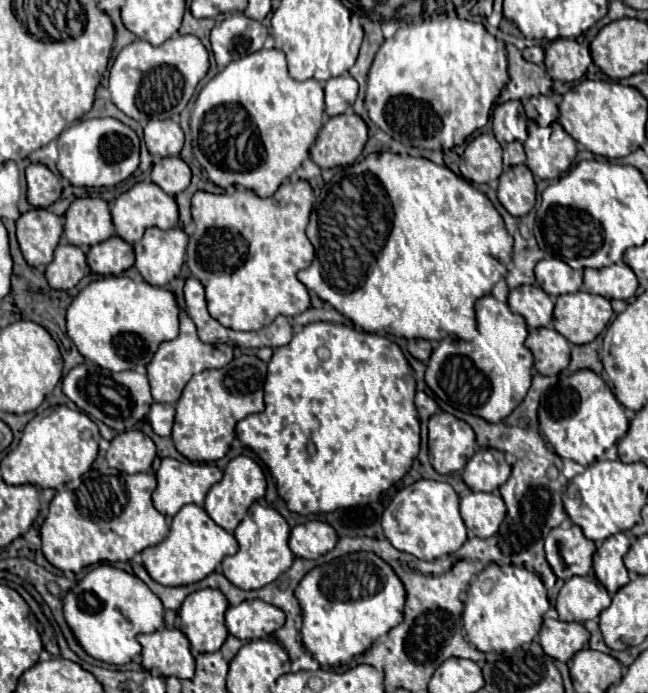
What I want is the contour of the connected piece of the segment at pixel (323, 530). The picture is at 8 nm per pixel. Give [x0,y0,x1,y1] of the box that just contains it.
[289,522,337,558]

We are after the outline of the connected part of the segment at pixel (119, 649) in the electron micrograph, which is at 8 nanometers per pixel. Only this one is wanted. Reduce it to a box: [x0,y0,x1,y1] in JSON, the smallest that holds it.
[63,564,165,664]

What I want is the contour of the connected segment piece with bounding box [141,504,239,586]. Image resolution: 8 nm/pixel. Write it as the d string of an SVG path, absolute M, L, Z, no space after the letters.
M185 504L173 516L169 536L161 544L145 548L141 556L143 556L145 570L155 582L163 586L185 586L185 584L193 584L209 576L217 568L217 564L225 556L235 554L237 548L239 546L237 546L235 536L223 530L221 526L217 526L201 506Z

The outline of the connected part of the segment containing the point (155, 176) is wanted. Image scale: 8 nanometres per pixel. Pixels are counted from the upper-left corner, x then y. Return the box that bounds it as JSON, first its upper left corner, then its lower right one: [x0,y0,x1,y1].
[151,158,191,196]

